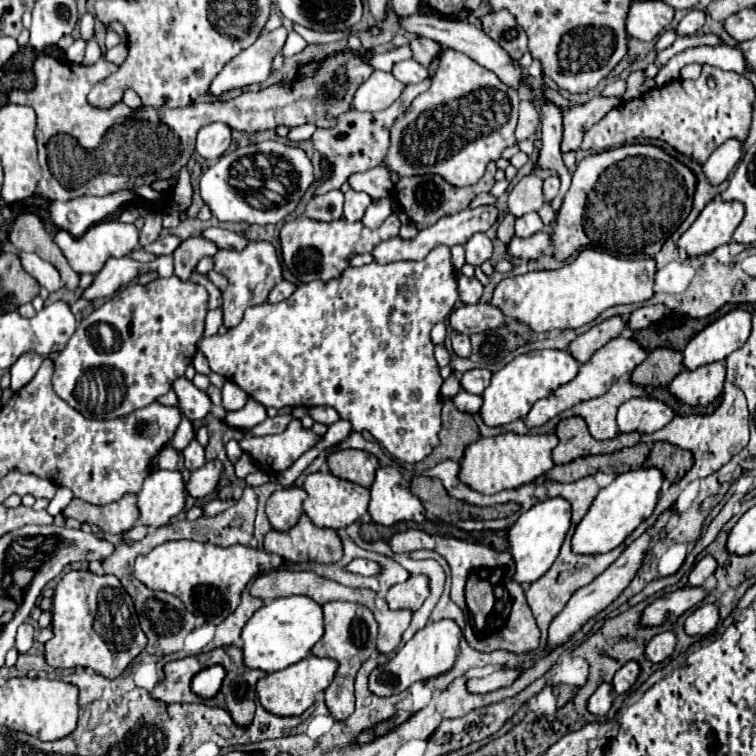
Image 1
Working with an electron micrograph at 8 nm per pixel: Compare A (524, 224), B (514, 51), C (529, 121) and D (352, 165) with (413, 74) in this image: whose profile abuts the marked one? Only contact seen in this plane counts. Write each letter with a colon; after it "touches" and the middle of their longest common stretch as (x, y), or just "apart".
A: apart
B: apart
C: apart
D: touches (418, 82)

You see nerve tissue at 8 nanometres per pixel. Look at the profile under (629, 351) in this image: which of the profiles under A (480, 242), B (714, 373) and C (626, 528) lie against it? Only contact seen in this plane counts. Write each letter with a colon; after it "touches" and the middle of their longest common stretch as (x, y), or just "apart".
A: apart
B: apart
C: apart

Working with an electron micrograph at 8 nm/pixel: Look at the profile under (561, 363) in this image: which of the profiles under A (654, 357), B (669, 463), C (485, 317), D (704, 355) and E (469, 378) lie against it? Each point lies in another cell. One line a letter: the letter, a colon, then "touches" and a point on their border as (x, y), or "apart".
A: apart
B: apart
C: apart
D: apart
E: touches (487, 385)

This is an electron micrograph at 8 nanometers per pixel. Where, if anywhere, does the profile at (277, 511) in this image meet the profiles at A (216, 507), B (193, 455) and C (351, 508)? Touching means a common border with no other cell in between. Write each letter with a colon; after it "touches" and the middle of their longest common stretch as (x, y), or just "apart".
A: apart
B: apart
C: touches (305, 499)

